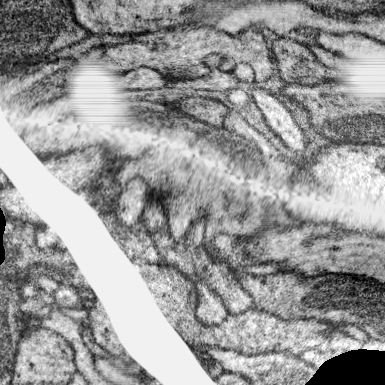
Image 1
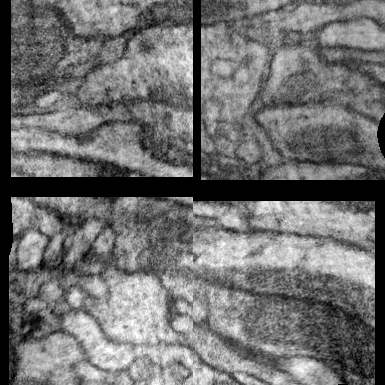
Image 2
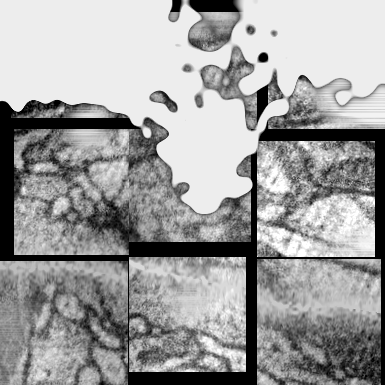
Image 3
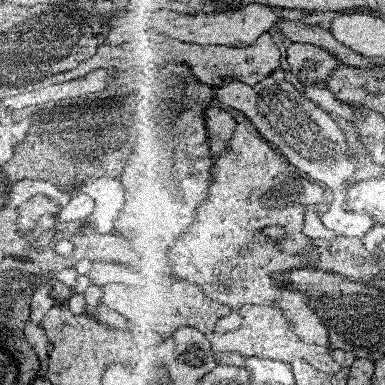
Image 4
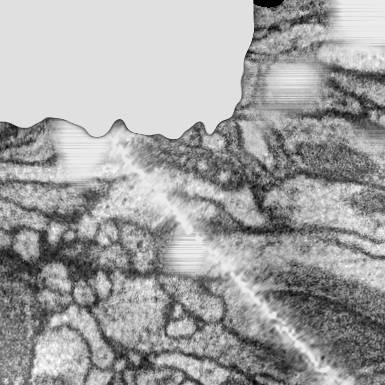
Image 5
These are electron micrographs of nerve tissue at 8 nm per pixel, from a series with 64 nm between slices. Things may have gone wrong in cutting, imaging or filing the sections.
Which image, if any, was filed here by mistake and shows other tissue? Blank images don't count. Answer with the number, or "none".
none

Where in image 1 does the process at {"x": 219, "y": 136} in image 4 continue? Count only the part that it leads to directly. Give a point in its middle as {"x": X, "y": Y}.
{"x": 209, "y": 110}

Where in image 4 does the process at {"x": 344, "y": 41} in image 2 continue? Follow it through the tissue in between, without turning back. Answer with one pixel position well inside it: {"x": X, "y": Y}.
{"x": 362, "y": 33}

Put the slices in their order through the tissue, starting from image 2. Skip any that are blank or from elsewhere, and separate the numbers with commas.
2, 5, 1, 3, 4

